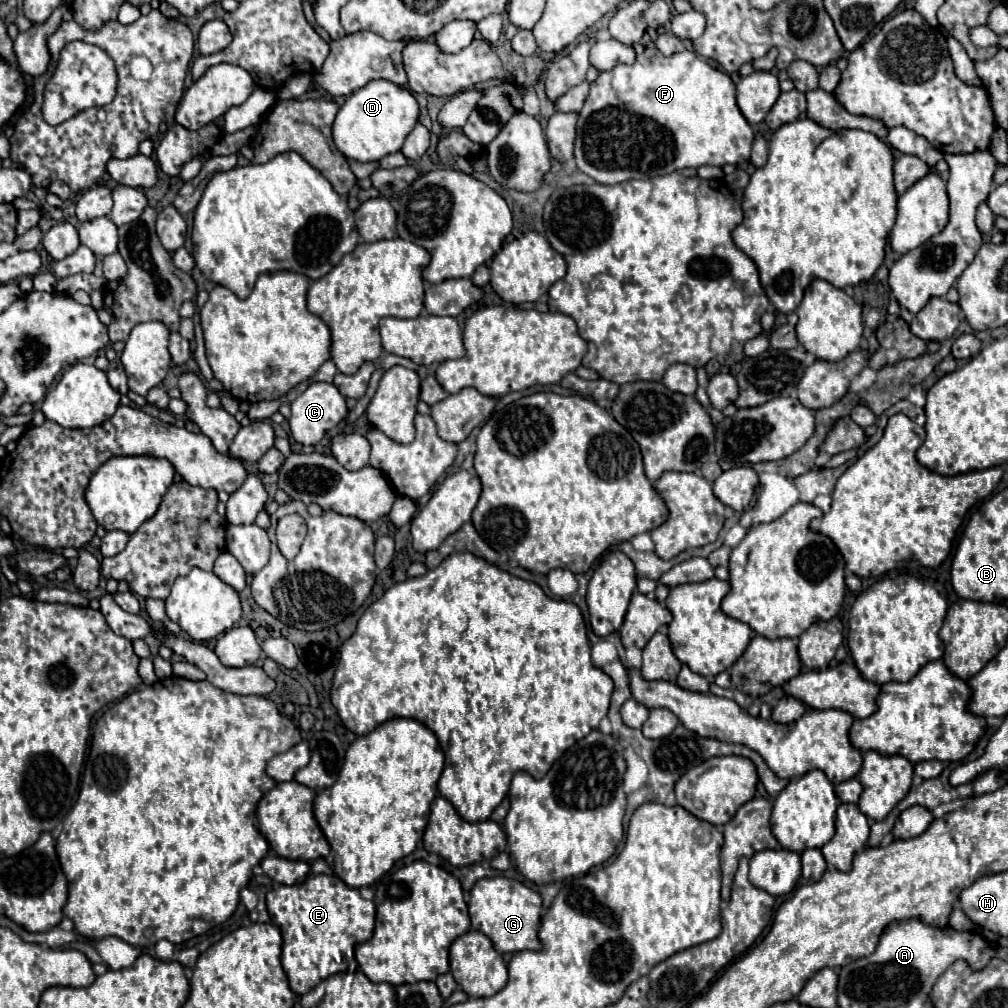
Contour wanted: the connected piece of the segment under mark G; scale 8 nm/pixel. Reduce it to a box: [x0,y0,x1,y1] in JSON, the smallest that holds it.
[468,875,542,953]

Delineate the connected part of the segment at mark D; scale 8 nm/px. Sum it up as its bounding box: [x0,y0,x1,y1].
[332,79,418,163]

